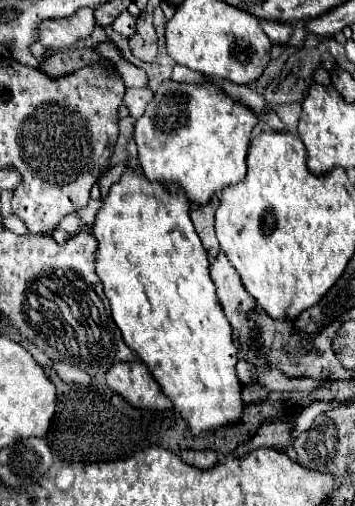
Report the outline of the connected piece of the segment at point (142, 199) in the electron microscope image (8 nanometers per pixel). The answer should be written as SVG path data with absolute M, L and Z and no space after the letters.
M125 166L119 182L115 182L103 198L91 234L97 240L95 272L103 282L113 320L125 344L147 364L163 392L171 396L175 408L185 416L191 432L211 432L237 422L245 406L241 382L235 374L237 346L233 342L231 324L215 294L215 286L209 280L209 256L191 224L189 200L183 190L171 192L165 182L151 182L141 166Z

